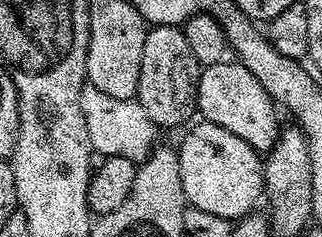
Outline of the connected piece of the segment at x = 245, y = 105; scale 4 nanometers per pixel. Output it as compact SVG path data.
M224 59L206 66L199 74L195 103L202 120L217 123L217 127L225 127L225 131L233 131L237 139L245 139L245 143L249 143L260 154L266 155L279 138L280 110L265 91L265 87L257 83L253 71L240 65L238 60Z

